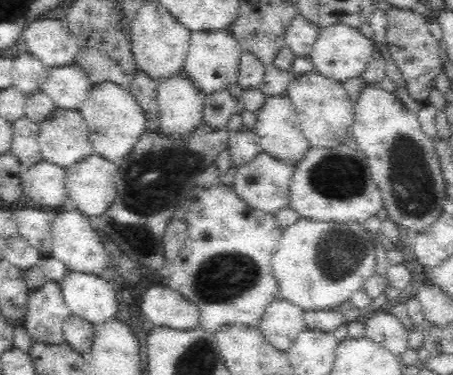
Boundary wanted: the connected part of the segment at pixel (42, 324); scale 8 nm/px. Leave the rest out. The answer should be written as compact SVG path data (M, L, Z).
M46 281L29 294L25 328L31 340L58 344L63 340L62 322L70 315L61 283Z

